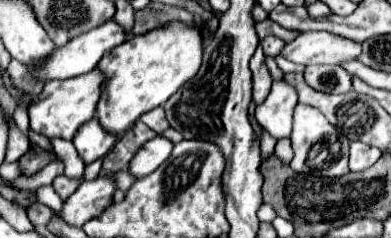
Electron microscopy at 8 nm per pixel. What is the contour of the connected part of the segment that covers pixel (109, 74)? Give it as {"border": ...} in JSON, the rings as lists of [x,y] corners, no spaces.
{"border":[[[163,25],[163,29],[155,29],[155,33],[133,35],[125,43],[111,49],[97,65],[105,81],[95,119],[107,133],[119,137],[143,113],[163,105],[179,87],[195,77],[201,59],[203,41],[197,25]]]}

